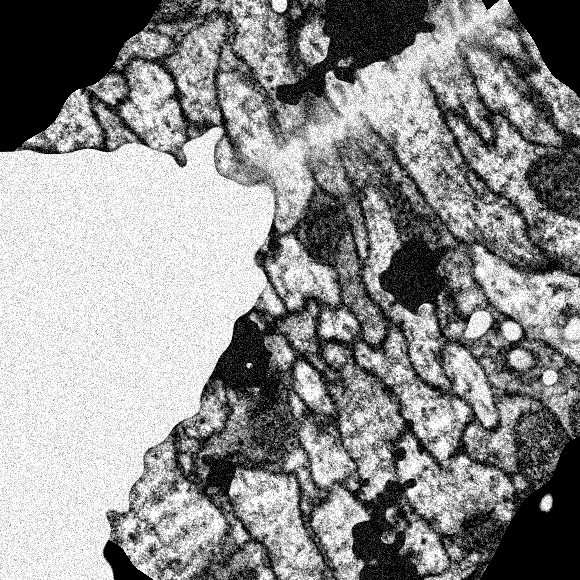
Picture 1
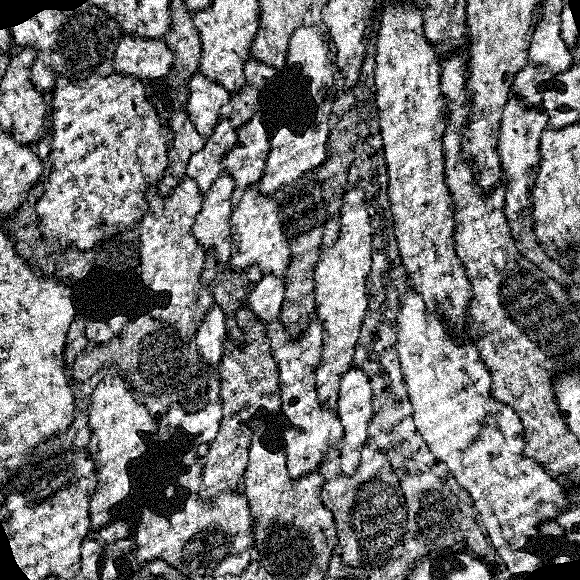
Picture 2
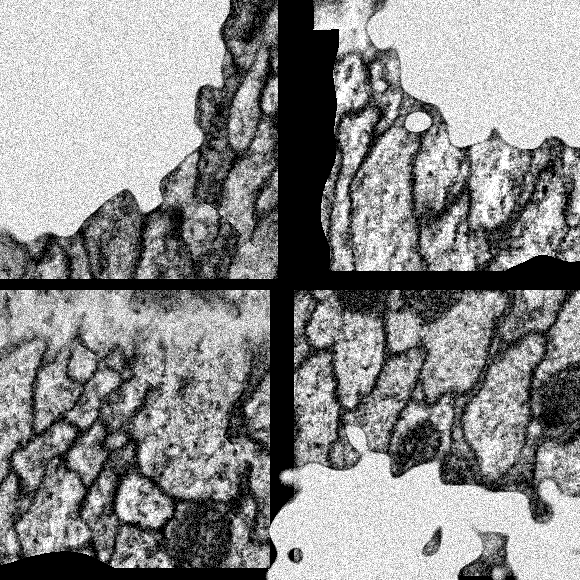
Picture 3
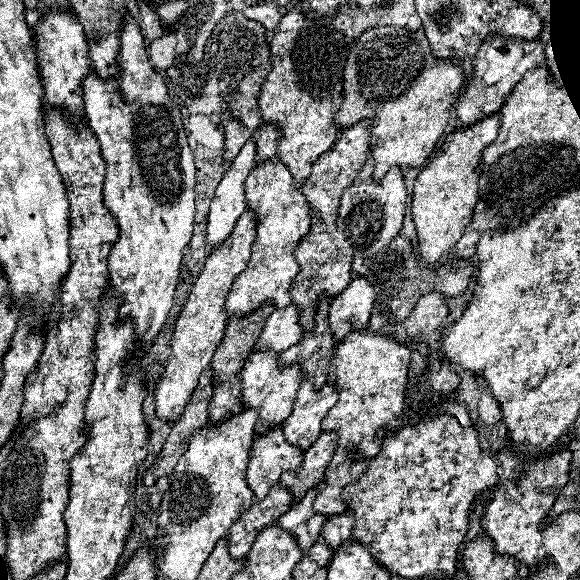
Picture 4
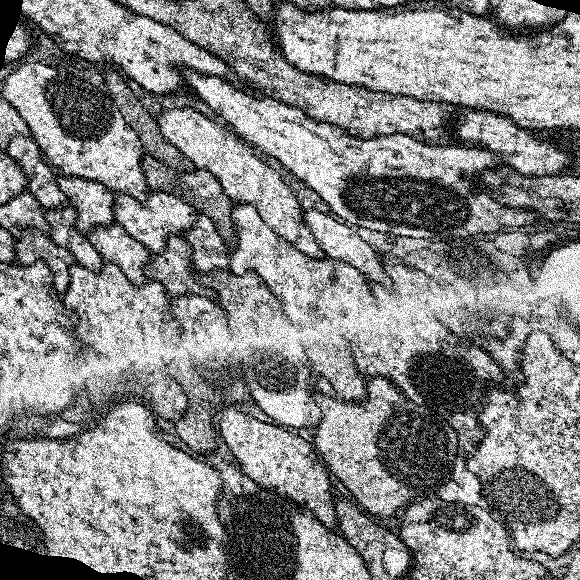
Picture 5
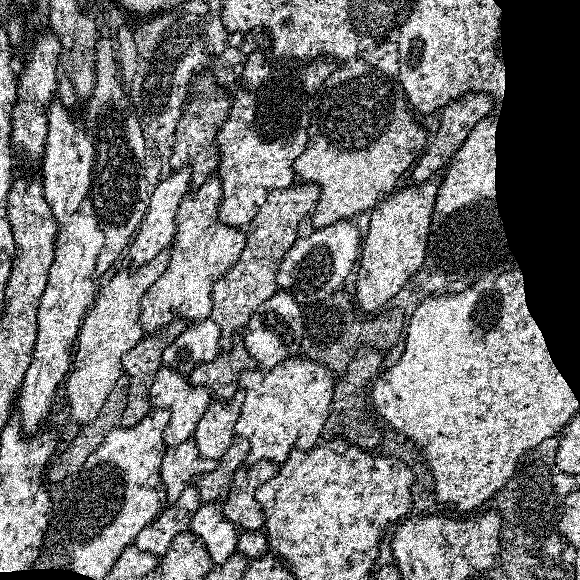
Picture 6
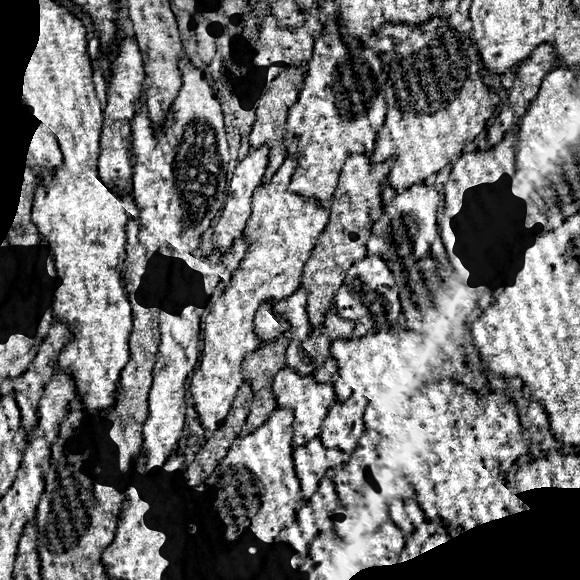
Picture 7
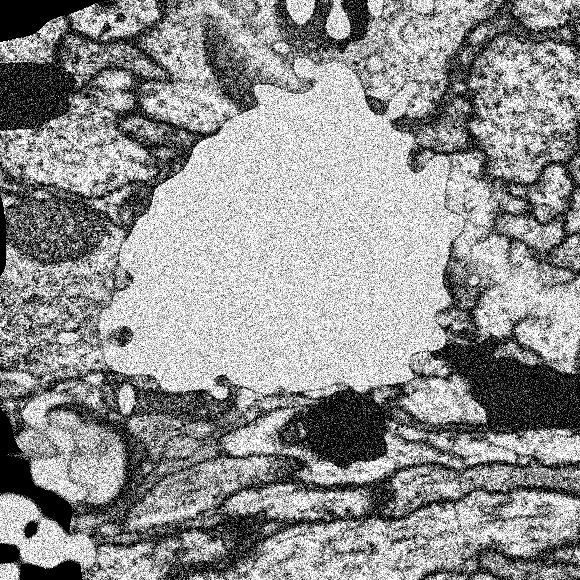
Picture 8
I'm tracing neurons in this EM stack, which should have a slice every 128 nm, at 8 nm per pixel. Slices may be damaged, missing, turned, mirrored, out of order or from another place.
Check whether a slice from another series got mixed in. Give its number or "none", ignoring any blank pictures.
none

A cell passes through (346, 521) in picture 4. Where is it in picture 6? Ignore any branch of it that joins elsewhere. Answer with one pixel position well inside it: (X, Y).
(253, 544)

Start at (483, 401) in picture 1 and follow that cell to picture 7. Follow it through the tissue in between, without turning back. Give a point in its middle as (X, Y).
(248, 174)

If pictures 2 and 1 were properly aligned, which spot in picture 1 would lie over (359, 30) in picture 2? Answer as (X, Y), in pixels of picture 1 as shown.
(265, 36)

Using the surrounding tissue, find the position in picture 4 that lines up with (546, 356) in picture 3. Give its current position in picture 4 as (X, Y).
(504, 123)

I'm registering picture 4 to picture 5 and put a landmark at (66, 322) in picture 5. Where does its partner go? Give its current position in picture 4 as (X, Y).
(386, 456)

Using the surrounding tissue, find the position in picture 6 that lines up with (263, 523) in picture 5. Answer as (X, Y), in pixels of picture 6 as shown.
(469, 228)

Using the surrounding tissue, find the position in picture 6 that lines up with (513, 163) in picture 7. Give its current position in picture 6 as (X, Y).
(422, 219)

